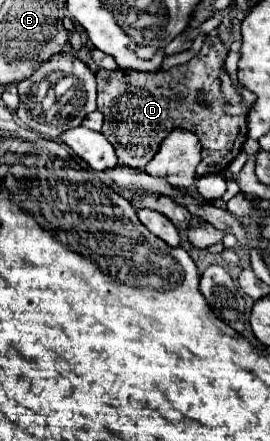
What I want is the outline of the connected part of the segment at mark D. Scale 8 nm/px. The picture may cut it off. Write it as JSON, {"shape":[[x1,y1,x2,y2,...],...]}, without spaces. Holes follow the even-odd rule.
{"shape":[[206,38,204,48,200,50,200,54,196,58,192,58,190,62,186,62,182,66,174,66,168,72,162,72,162,70,158,70,158,72,128,72,128,70,108,72,108,70,98,70,96,72,98,110,104,114,104,120,106,120,106,124,102,126,102,134,114,146,118,162,122,166,144,170,144,166,158,152,162,140,172,130,184,128,184,130,194,132,200,140,200,146,202,146,202,162,200,162,200,170,196,170,196,172,208,174,208,172,224,172,226,170,226,166,242,152,242,146,248,138,246,116,250,112,250,92,246,88,236,88,238,94,242,96,240,104,228,104,228,100,224,98,224,94,220,90,220,68,226,60,226,54,228,52,218,38],[198,92,206,92,208,106,202,106,202,104,196,102]]}

